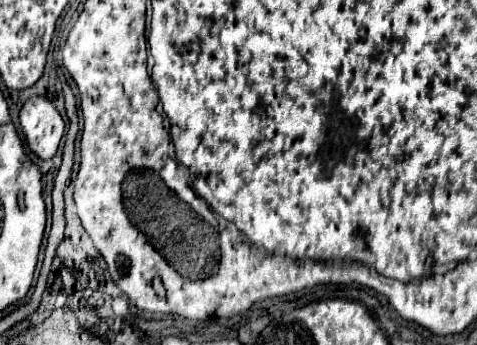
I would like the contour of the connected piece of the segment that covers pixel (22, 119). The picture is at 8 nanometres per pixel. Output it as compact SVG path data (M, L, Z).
M31 97L19 111L19 123L29 149L41 159L51 159L66 126L55 105L45 97Z

